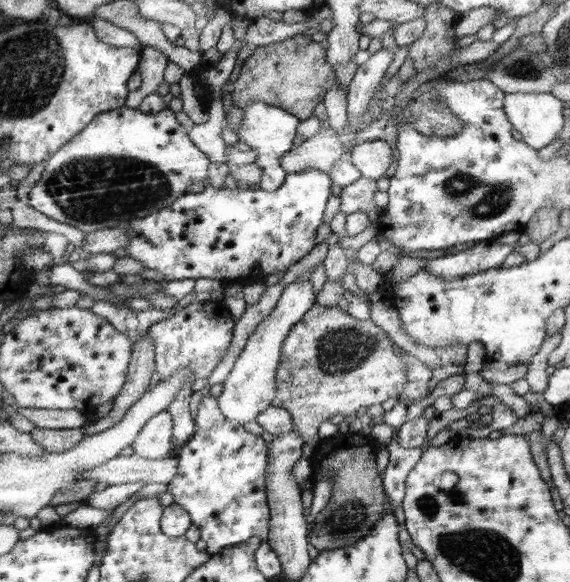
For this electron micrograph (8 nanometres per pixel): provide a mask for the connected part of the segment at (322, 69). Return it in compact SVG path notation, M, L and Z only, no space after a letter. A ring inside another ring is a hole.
M312 31L295 35L286 41L257 47L246 61L243 61L238 79L232 83L230 91L233 103L236 107L244 109L249 103L261 101L262 103L273 104L274 107L284 108L292 112L301 121L306 121L314 115L314 107L323 103L325 93L337 81L334 66L328 61L325 55L325 48L320 43L312 41Z

